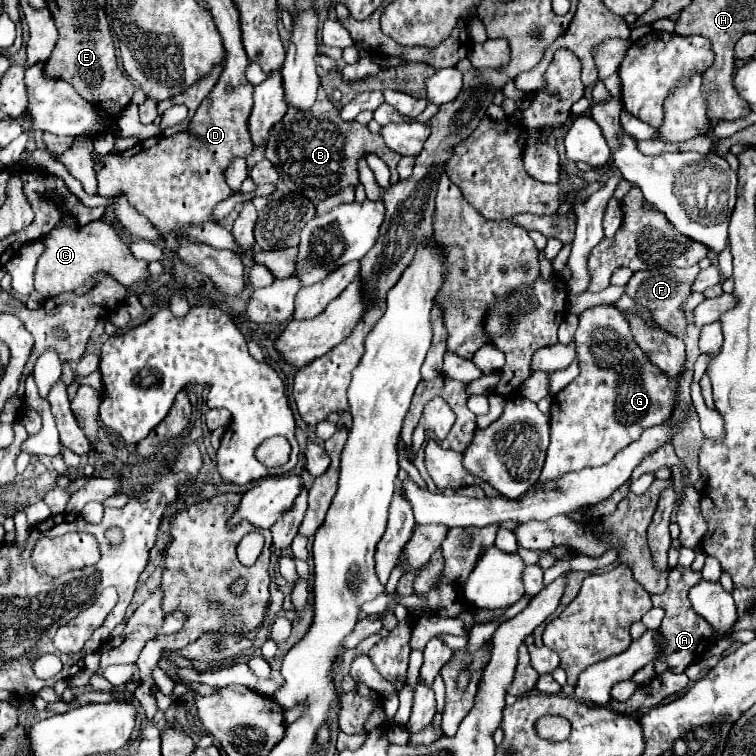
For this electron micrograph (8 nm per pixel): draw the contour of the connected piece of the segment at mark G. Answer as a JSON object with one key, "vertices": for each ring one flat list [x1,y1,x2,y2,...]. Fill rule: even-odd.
{"vertices":[[615,304,593,306,579,314,575,344,581,374,553,398,551,444,547,448,547,458,539,476,539,484,557,480,573,470,583,470,587,466,603,466,611,462,619,450,639,440,643,430,663,424,671,416,677,400,677,384,671,384,671,380,667,380,667,376,663,376,663,372,659,372,659,368,651,364,647,354,633,340,627,324,629,320,625,318,625,312,619,310]]}

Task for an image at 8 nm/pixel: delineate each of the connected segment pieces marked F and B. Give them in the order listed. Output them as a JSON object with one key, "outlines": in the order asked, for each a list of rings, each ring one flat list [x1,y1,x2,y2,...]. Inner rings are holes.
{"outlines":[[[667,266,667,268,655,268,655,270,643,270,635,272,631,280,627,282,627,296,631,296,639,306,645,306,653,312,653,318,667,330,667,332,681,332,687,328,689,320,687,314,683,312,681,304,683,300,691,294,691,284,695,276,699,274,699,266,691,268,677,268,677,266]],[[319,88,319,96,311,110,307,112,295,112,295,108,289,108,287,114,275,128,271,128,271,136,265,148,265,156,271,160,271,164,277,168,281,180,291,186,291,192,297,192,305,196,311,202,325,200,327,196,339,192,347,186,359,184,359,172,357,172,357,160,365,154,375,154,383,158,383,162,391,170,391,184,399,182,397,176,397,162,399,154,389,150,381,136,375,136,369,132,367,126,361,126,359,122,345,122,339,116,339,110,329,102,323,88]]]}

